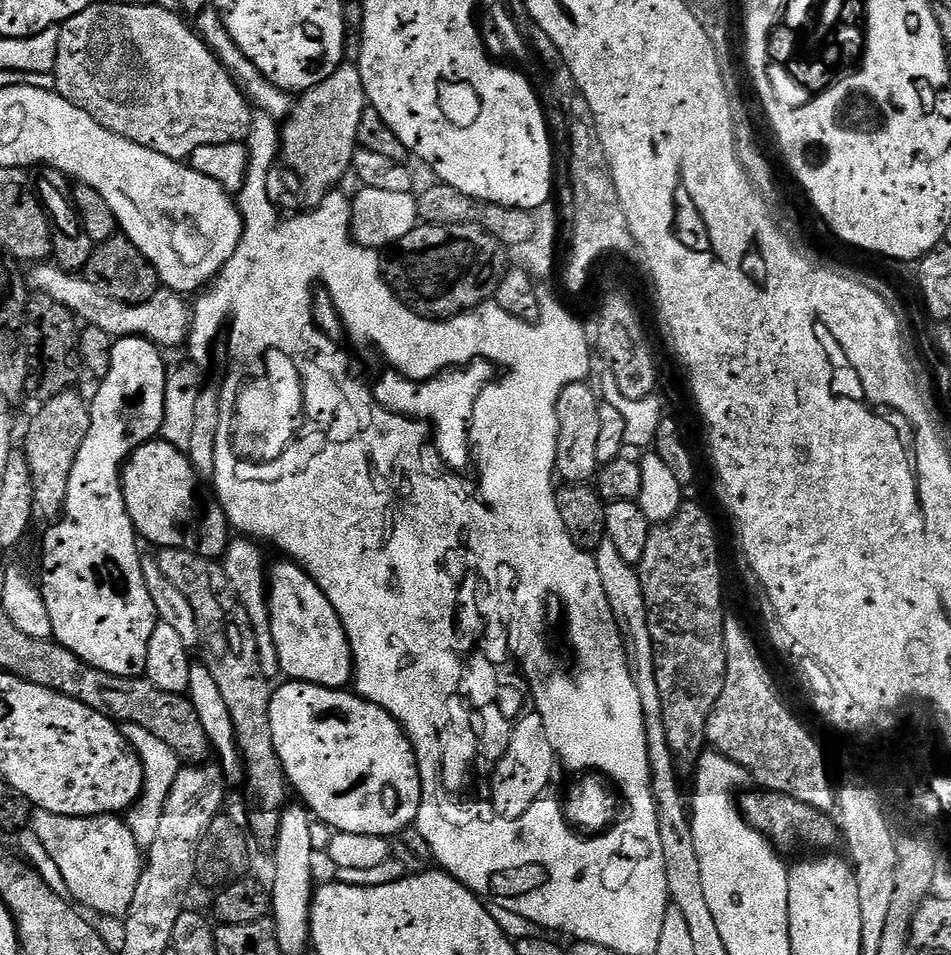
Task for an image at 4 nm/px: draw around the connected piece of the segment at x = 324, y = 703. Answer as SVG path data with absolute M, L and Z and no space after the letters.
M288 680L272 694L270 734L289 785L319 823L346 834L378 834L389 838L415 825L422 798L416 752L399 722L382 706L363 700L352 690Z

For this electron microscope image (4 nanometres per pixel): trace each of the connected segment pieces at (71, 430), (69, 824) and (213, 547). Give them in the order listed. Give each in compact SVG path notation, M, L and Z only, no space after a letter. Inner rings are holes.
M69 390L39 405L40 413L28 424L28 433L24 436L22 451L28 458L32 475L35 511L41 516L56 518L63 513L66 502L66 490L70 486L70 470L74 470L74 458L86 442L90 430L92 410L87 399Z
M36 810L32 814L30 832L36 835L36 840L44 847L45 854L60 871L60 876L68 887L67 895L77 905L83 906L89 913L101 912L104 916L123 918L128 915L130 902L134 898L134 886L138 886L140 877L142 850L134 840L134 834L129 830L127 823L119 815L59 816Z
M162 438L150 440L133 450L120 477L126 510L141 541L149 540L160 550L181 548L219 561L229 546L230 525L215 495L200 492L192 496L196 483L198 477L187 455Z

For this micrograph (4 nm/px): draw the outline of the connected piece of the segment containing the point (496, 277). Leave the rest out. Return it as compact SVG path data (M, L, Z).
M421 223L414 230L410 230L410 234L406 234L406 238L402 238L391 249L392 257L387 257L386 263L383 265L382 271L384 279L387 280L388 285L392 287L392 293L404 303L417 316L426 320L451 320L453 316L460 316L463 312L470 312L477 308L480 304L487 304L495 297L498 290L498 282L502 282L505 272L510 267L509 249L505 248L503 244L498 242L498 238L494 238L489 234L483 226L479 224L425 224Z

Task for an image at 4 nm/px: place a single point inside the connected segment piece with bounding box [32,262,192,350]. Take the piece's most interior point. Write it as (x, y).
(164, 319)

